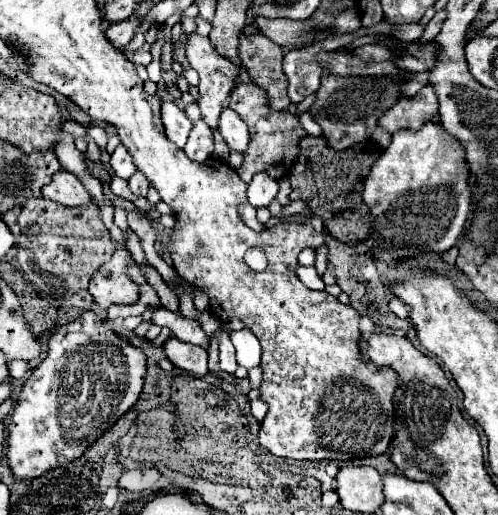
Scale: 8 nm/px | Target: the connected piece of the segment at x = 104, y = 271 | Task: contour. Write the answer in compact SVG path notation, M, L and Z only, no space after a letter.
M125 243L117 247L113 257L89 281L89 293L103 309L111 305L131 305L139 299L139 287L127 279L127 259L131 253Z

